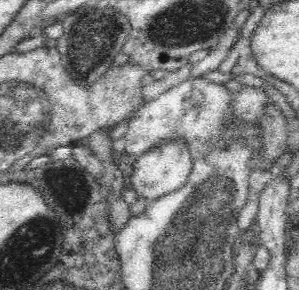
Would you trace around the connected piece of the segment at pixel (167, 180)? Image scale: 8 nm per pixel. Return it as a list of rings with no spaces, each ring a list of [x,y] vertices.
[[[173,140],[168,144],[159,146],[159,149],[151,149],[149,153],[145,153],[143,157],[139,157],[135,161],[128,188],[134,190],[138,197],[143,197],[147,204],[153,203],[157,199],[161,199],[161,197],[165,197],[169,193],[175,193],[177,189],[181,190],[185,187],[193,163],[185,142],[183,140]]]

